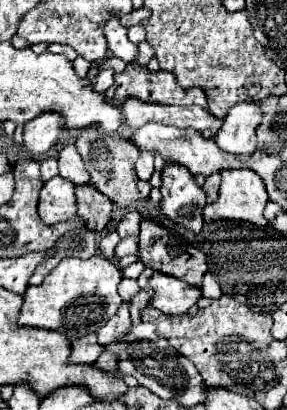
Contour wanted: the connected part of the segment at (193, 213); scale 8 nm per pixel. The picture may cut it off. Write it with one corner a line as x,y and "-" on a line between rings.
168,165
162,173
162,215
168,217
174,225
200,233
204,227
202,209
206,205
206,193
194,183
194,177
188,169
180,165

